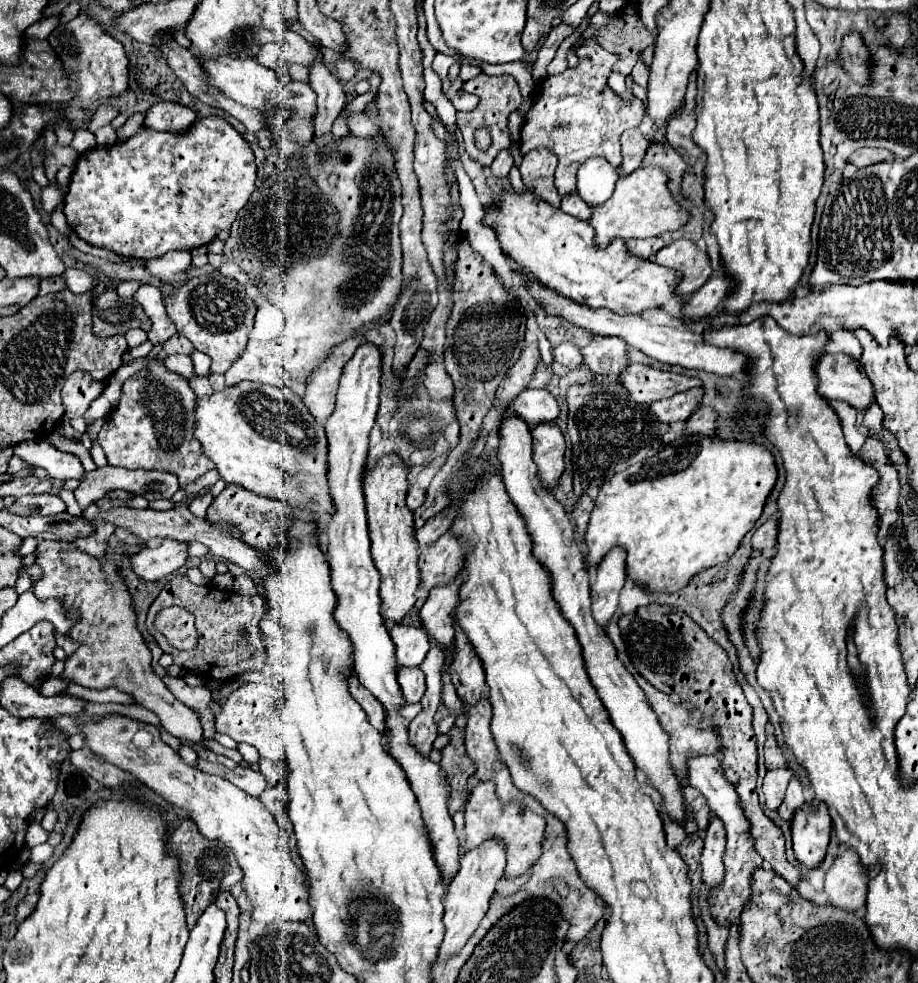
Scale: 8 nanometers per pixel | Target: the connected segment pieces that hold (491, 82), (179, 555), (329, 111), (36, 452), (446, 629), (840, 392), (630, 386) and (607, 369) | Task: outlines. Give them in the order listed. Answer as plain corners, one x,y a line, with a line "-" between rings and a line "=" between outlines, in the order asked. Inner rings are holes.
480,73
478,77
470,79
470,81
464,81
462,85
462,91
464,93
472,93
476,97
480,97
480,103
468,111
468,113
458,113
458,129
464,137
464,149
468,153
468,157
476,163
480,163
482,167
490,167
490,163
494,161
494,157
508,149
510,147
510,131
508,131
508,115
512,111
516,111
522,103
522,93
518,89
518,83
512,75
498,75
498,77
490,77
486,73
-
478,127
488,127
490,133
492,133
492,147
488,149
488,153
480,153
476,147
474,147
474,131
=
164,539
158,547
144,547
132,557
132,569
146,581
158,581
178,571
188,559
188,545
=
320,61
310,69
310,87
316,91
316,105
322,111
314,119
314,137
318,139
330,133
334,119
346,105
346,93
342,89
342,83
=
28,441
14,447
14,455
26,461
30,467
42,467
52,479
82,479
84,467
78,457
54,449
48,441
=
456,577
448,587
436,587
430,591
424,607
420,609
420,617
424,621
424,629
446,649
454,649
454,617
452,611
458,603
458,589
462,579
=
822,353
816,361
818,395
842,399
856,409
868,409
874,403
874,389
858,361
846,353
=
634,363
620,375
622,385
630,391
636,403
654,403
672,397
680,391
700,387
700,379
678,375
672,371
654,369
650,365
=
594,337
594,341
580,349
584,365
600,375
620,375
628,365
628,345
616,337

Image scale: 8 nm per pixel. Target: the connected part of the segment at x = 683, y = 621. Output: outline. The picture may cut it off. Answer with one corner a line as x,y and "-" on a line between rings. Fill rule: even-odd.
650,603
636,611
622,615
620,621
622,639
636,671
666,695
676,695
688,709
704,713
704,721
718,727
718,737
724,753
724,775
736,787
742,809
750,819
750,835
754,839
756,853
772,865
772,871
784,877
790,885
798,885
800,871
792,867
784,853
782,831
764,815
756,793
756,735
752,729
752,707
746,701
742,687
738,685
732,663
726,651
710,639
702,627
698,627
684,611
668,605

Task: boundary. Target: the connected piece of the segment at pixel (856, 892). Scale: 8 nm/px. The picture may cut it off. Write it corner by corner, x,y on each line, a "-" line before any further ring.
844,849
836,857
830,871
826,873
824,891
830,899
830,905
856,913
860,907
864,907
866,893
868,893
868,881
876,877
878,871
880,867
866,869
860,863
860,857
856,855
856,851

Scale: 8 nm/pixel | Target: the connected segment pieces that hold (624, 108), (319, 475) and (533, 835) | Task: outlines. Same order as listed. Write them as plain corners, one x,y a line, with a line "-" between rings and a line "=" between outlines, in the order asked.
590,39
588,43
578,47
578,59
580,65
576,69
546,77
544,83
538,85
534,103
522,127
522,155
538,147
548,147
558,157
554,187
560,197
576,191
576,171
590,157
604,157
612,167
618,169
622,163
620,135
626,129
638,127
644,113
644,105
640,103
640,99
624,105
622,99
606,85
612,65
620,59
618,55
600,49
600,45
=
242,381
240,385
236,387
226,387
210,397
200,397
198,399
198,407
196,407
196,439
202,443
202,449
204,453
216,463
216,471
220,473
220,479
226,483
226,485
238,485
242,489
248,489
256,495
262,495
262,497
272,497
272,499
278,499
280,503
288,505
290,501
296,503
300,509
310,509
312,513
326,513
326,515
332,515
334,511
334,501
330,497
330,491
328,491
328,441
326,441
326,433
324,433
324,427
318,425
318,421
310,415
308,407
304,405
304,401
292,393
290,389
278,389
278,387
272,387
272,385
264,385
264,383
252,383
252,381
=
476,783
470,791
468,803
466,803
466,847
464,851
476,847
476,843
480,845
484,839
490,837
500,837
506,841
506,855
508,855
508,865
506,865
506,873
504,877
518,877
522,873
526,873
534,859
540,857
542,851
542,843
544,843
544,817
536,815
534,811
528,811
522,803
500,803
496,799
496,785
494,783

